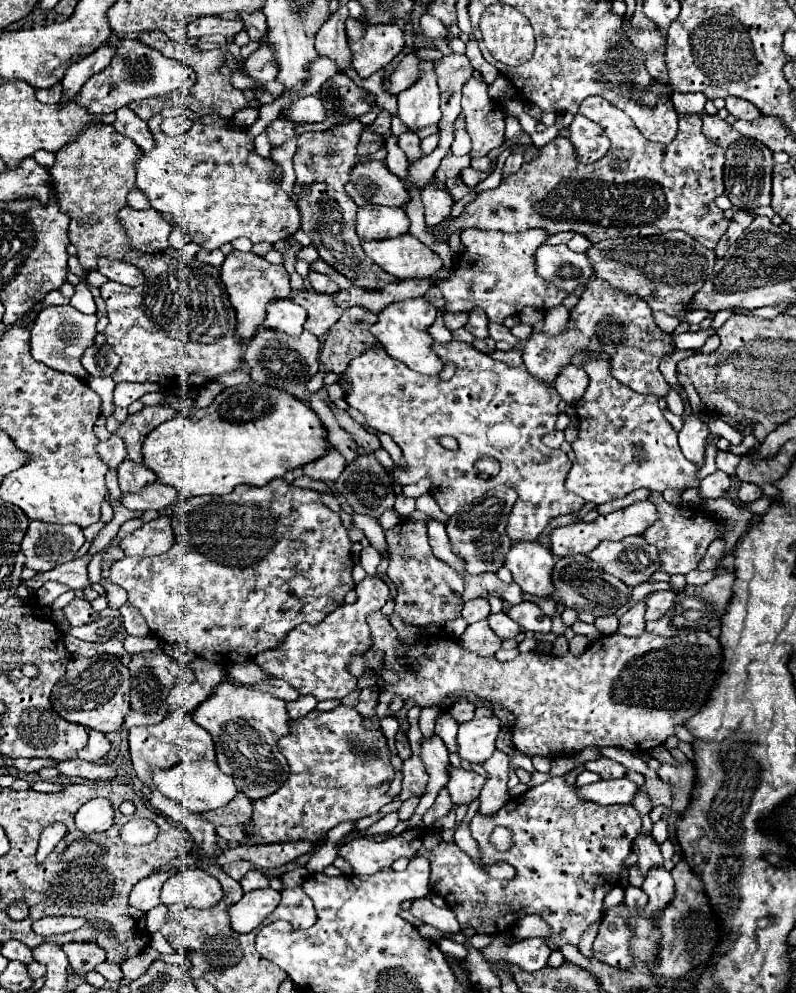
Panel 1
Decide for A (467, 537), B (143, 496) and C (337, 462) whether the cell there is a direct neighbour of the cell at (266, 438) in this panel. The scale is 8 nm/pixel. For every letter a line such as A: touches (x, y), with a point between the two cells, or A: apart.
A: apart
B: touches (168, 484)
C: touches (318, 458)

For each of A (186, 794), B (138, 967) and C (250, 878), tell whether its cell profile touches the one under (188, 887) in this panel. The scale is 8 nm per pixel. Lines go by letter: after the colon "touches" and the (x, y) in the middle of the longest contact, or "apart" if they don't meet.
A: apart
B: apart
C: apart

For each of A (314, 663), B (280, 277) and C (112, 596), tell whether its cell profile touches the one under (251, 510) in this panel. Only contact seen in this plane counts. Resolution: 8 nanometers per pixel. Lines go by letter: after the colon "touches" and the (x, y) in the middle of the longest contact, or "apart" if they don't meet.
A: touches (294, 628)
B: apart
C: touches (122, 588)

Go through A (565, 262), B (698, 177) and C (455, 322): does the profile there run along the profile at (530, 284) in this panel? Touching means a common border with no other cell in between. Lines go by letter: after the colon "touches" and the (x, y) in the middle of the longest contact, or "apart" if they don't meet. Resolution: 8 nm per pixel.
A: touches (539, 274)
B: touches (505, 231)
C: touches (457, 312)

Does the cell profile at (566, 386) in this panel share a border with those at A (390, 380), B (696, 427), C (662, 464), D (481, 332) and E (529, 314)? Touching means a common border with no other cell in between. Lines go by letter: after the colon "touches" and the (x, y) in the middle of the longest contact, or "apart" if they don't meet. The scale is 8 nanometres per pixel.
A: touches (557, 393)
B: apart
C: touches (586, 377)
D: apart
E: apart

